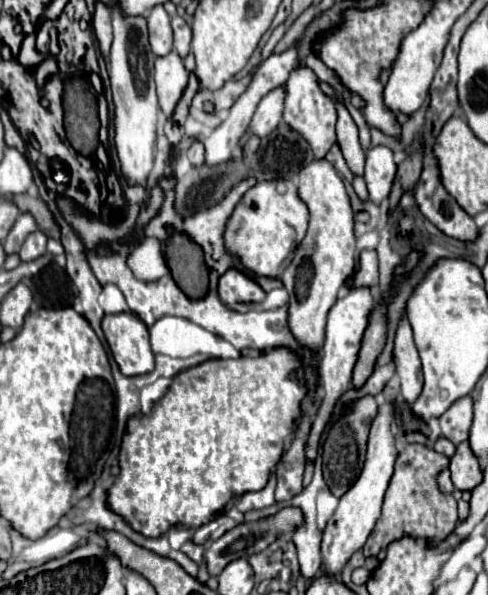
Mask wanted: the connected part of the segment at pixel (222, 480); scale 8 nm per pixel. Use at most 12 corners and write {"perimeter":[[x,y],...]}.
{"perimeter":[[209,359],[127,421],[107,507],[197,529],[265,487],[307,387]]}

